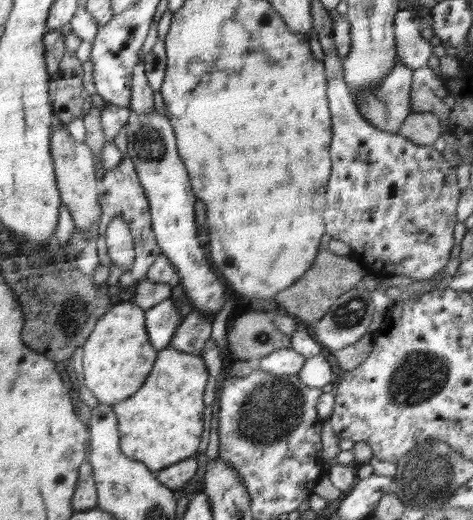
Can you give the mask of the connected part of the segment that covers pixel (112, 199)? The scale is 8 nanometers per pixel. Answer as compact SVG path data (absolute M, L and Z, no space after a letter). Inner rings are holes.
M124 153L119 166L112 170L106 171L101 175L100 180L100 203L102 207L102 215L97 221L98 227L98 257L100 265L107 265L109 269L109 277L107 284L128 286L137 284L147 277L150 267L154 265L155 259L160 255L160 246L157 244L155 233L152 231L151 214L147 194L139 179L138 171L133 163L133 159ZM114 219L122 219L130 228L135 243L135 260L130 269L122 269L111 263L109 255L107 255L107 245L105 245L104 235L107 225Z

